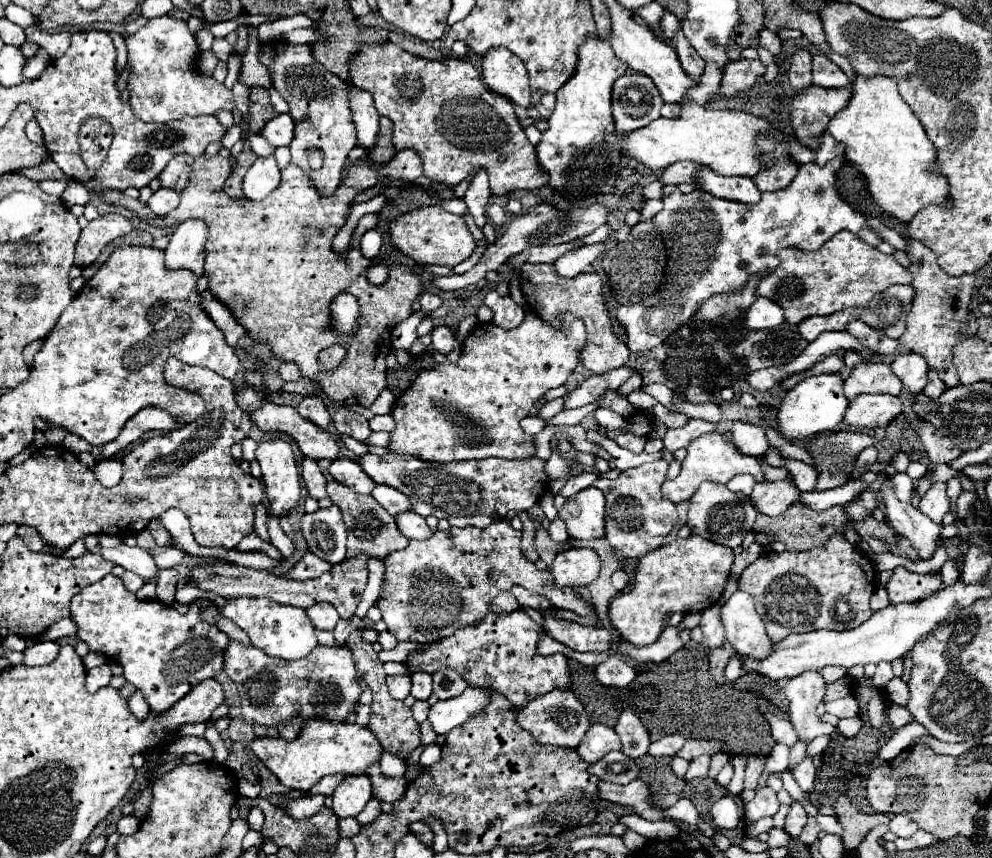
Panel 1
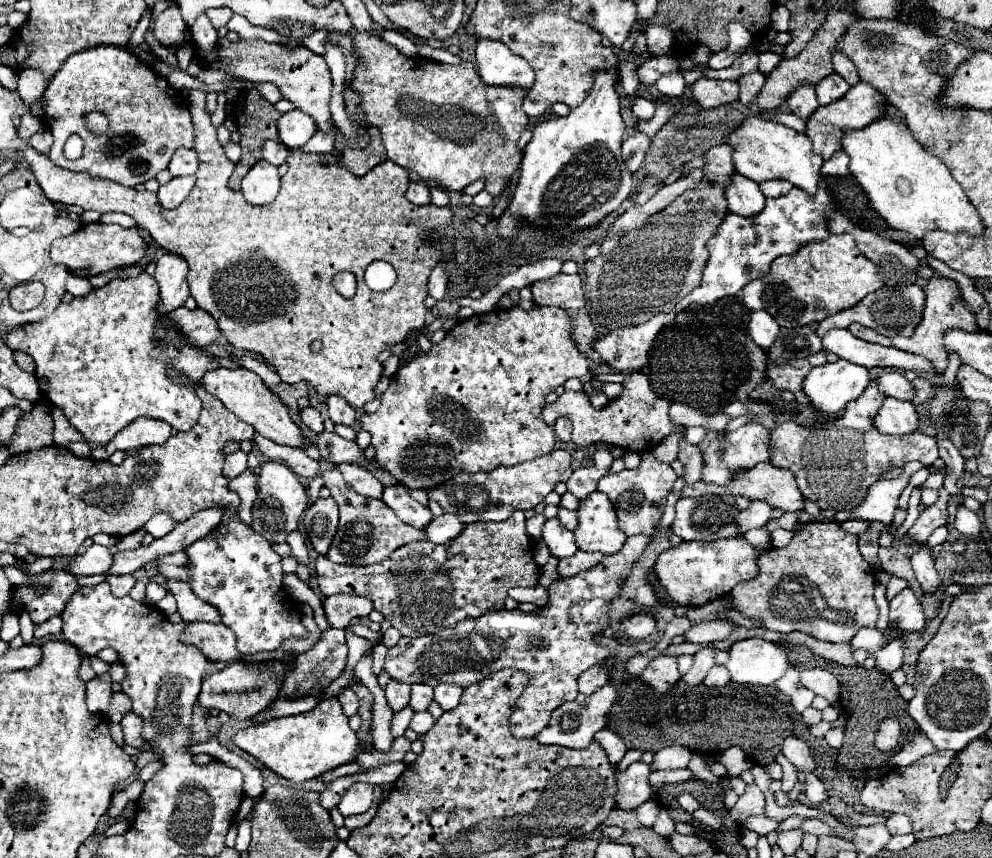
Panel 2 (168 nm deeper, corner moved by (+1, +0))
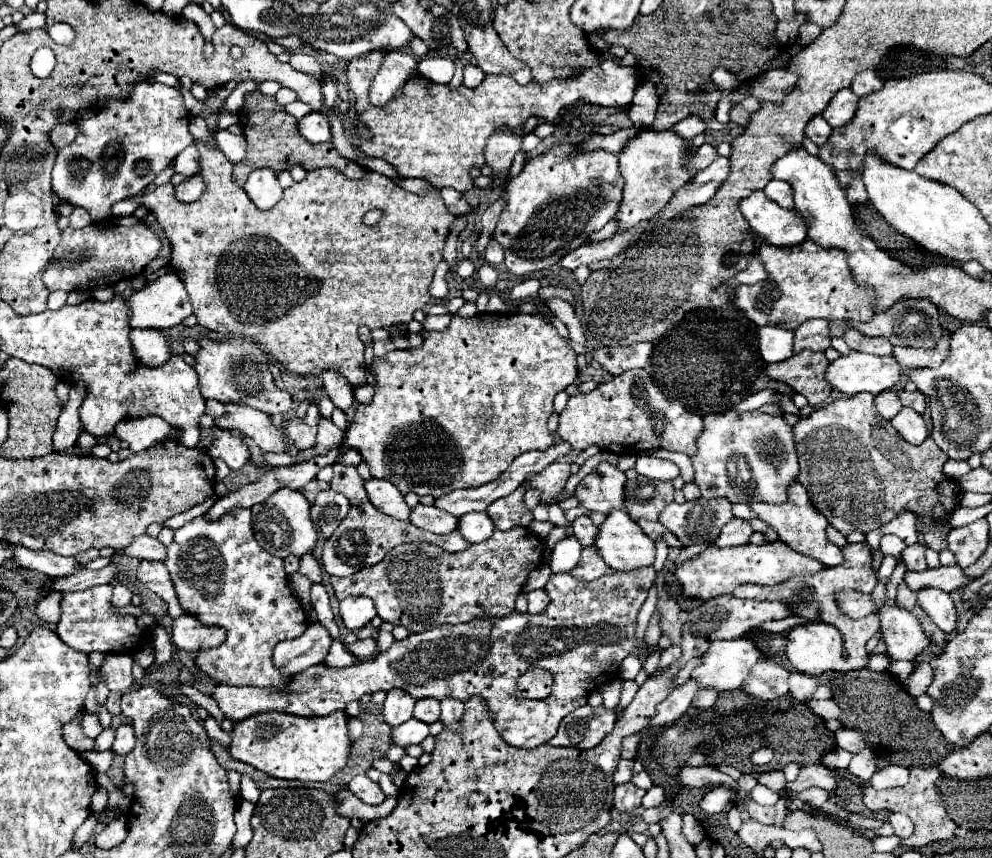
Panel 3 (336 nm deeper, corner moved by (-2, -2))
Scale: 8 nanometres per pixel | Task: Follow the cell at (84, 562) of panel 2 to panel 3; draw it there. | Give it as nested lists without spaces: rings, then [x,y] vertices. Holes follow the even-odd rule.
[[[22,545],[14,547],[14,559],[24,569],[36,569],[48,577],[64,577],[82,569],[82,563],[76,557],[62,557],[52,551],[30,551]]]

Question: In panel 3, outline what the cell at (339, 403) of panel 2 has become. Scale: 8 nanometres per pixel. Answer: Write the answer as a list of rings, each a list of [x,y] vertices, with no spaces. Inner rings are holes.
[[[326,371],[326,373],[322,373],[322,385],[336,409],[348,411],[354,405],[354,393],[342,375],[338,375],[334,371]]]

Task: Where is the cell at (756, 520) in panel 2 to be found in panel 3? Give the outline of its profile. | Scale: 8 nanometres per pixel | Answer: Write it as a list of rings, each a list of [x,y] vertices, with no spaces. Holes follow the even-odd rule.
[[[734,517],[730,523],[724,525],[724,529],[720,531],[720,537],[716,539],[718,547],[736,547],[736,545],[746,545],[752,537],[754,529],[746,519]]]

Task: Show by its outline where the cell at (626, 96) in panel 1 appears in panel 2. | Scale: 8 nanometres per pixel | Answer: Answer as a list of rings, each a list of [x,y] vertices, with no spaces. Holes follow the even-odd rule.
[[[633,97],[631,99],[631,111],[637,119],[651,119],[655,113],[655,105],[645,97]]]

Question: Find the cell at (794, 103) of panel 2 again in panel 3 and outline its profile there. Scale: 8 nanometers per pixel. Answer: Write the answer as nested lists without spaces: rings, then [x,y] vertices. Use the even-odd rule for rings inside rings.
[[[822,115],[812,117],[812,121],[808,121],[806,125],[806,137],[810,137],[818,147],[824,145],[824,141],[830,137],[830,131],[832,127],[828,125],[828,121],[824,121]]]

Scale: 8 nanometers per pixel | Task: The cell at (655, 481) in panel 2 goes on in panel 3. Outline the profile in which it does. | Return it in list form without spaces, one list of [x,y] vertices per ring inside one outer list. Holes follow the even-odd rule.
[[[638,475],[624,485],[624,507],[628,509],[632,521],[658,521],[662,509],[674,501],[672,495],[672,481],[658,481]]]

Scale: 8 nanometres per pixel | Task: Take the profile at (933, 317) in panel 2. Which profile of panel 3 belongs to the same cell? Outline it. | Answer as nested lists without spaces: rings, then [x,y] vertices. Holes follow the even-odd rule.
[[[942,327],[942,329],[944,329],[944,333],[942,333],[936,347],[932,347],[932,349],[894,347],[894,357],[900,361],[900,365],[904,365],[904,369],[940,365],[944,361],[944,357],[946,357],[946,345],[948,345],[948,337],[950,337],[950,331],[946,327]]]

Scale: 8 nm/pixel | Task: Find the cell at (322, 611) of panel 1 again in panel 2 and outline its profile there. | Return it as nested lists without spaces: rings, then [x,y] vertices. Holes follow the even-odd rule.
[[[339,593],[339,595],[327,597],[323,603],[323,609],[331,627],[345,629],[353,619],[367,617],[374,607],[367,597],[359,597],[353,593]]]

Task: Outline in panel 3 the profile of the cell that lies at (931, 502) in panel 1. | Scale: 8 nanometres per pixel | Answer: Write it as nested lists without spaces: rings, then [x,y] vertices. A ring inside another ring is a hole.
[[[920,537],[920,541],[916,545],[910,545],[910,547],[904,549],[902,559],[904,559],[908,571],[924,571],[924,569],[928,569],[926,559],[924,559],[924,551],[926,549],[928,547],[924,545],[924,537]]]

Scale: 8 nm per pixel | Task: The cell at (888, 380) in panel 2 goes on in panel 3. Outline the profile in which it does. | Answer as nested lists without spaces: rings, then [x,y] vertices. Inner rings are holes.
[[[888,389],[888,391],[884,391],[884,393],[878,393],[876,399],[874,399],[874,403],[876,403],[878,413],[880,413],[884,419],[892,419],[892,417],[902,409],[900,397],[898,397],[898,391],[896,391],[896,389]]]

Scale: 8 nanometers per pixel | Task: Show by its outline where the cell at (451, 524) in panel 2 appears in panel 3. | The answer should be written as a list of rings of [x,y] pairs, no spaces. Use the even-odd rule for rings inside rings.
[[[480,511],[480,513],[466,513],[460,517],[460,529],[456,529],[468,543],[480,543],[480,541],[486,541],[492,531],[494,531],[494,525],[492,525],[492,519],[488,517],[486,511]]]

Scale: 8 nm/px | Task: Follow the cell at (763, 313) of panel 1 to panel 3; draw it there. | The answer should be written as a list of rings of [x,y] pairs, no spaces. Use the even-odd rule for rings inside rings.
[[[766,325],[758,329],[760,355],[766,363],[776,363],[792,357],[792,331],[786,331],[778,325]]]

